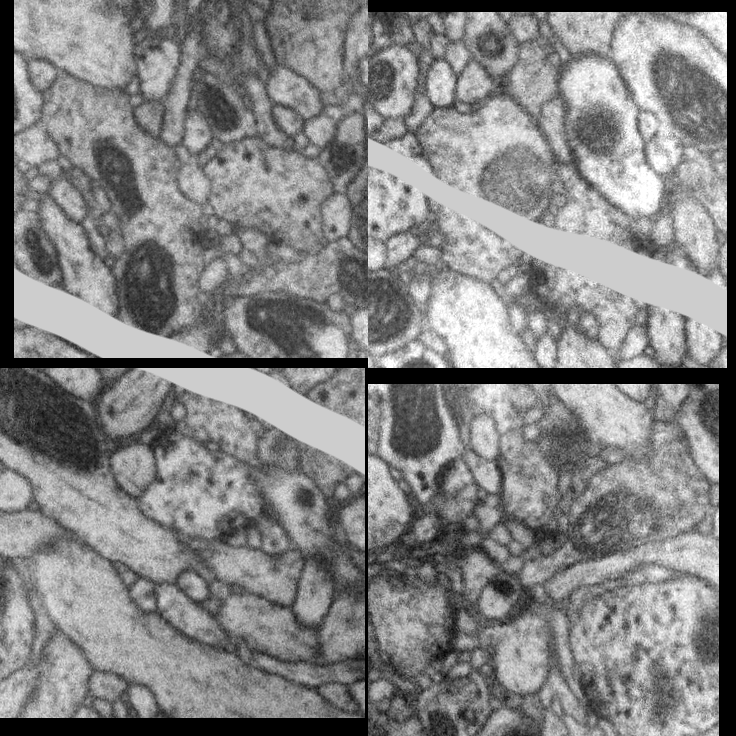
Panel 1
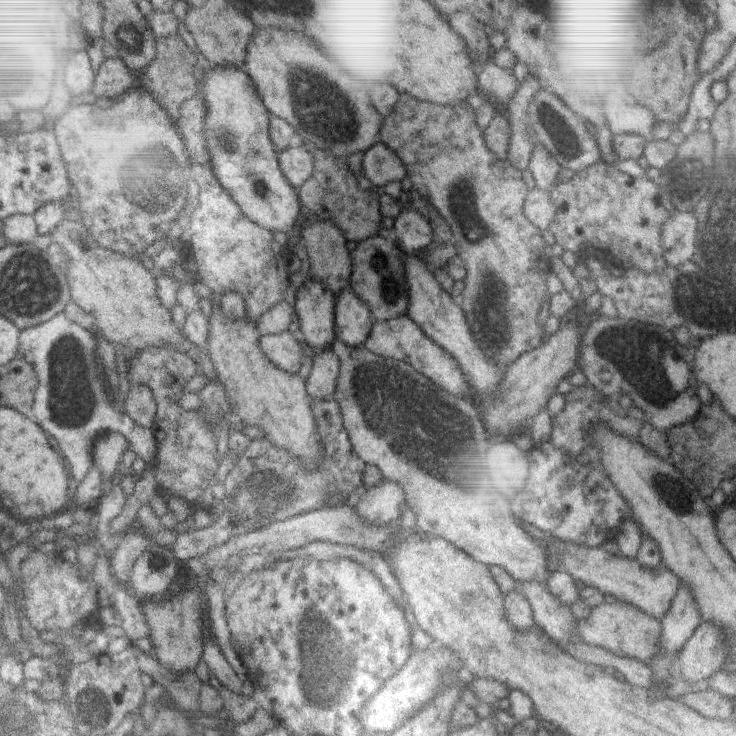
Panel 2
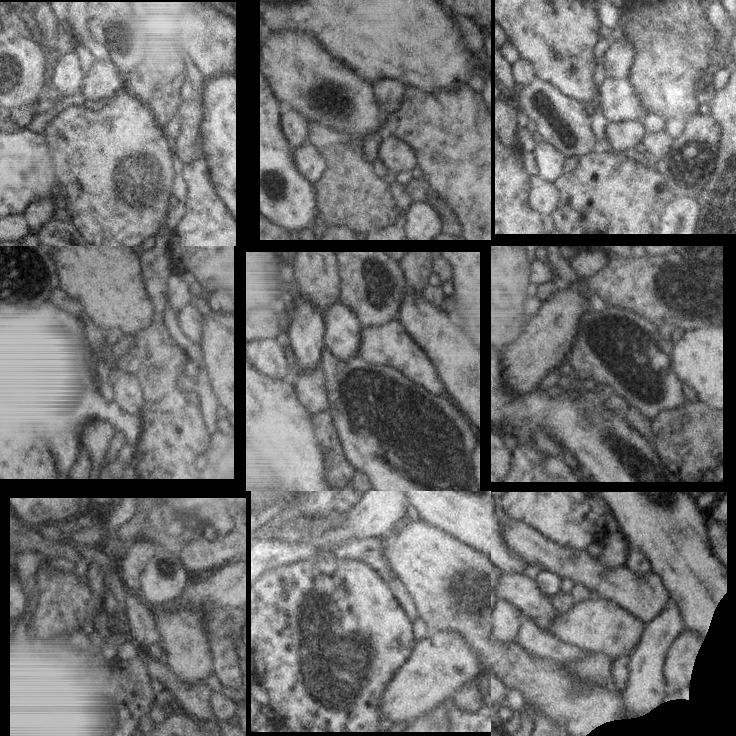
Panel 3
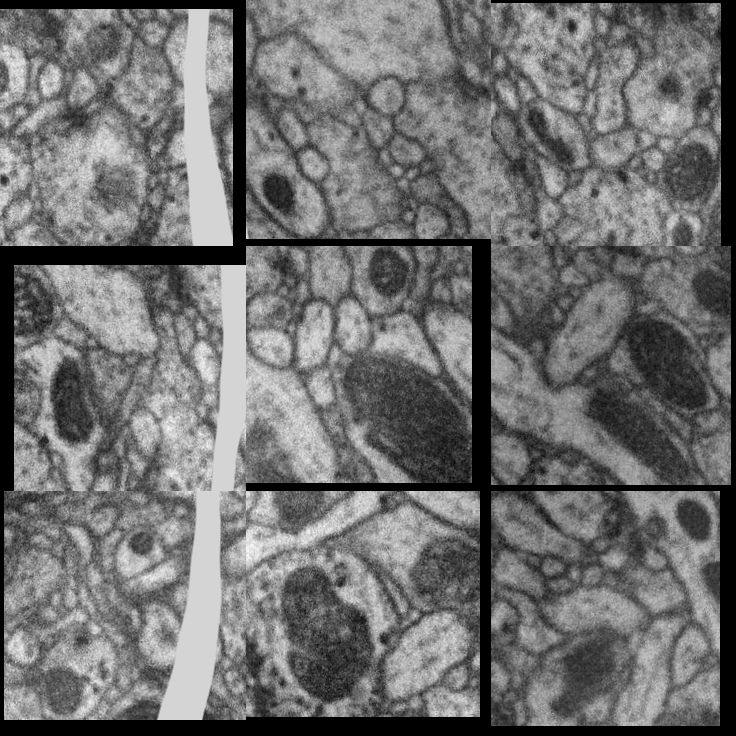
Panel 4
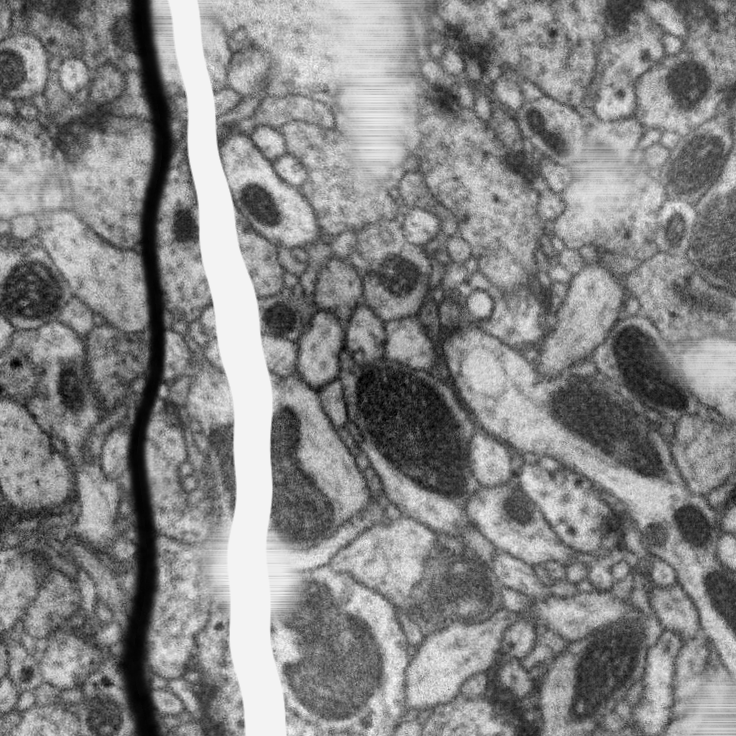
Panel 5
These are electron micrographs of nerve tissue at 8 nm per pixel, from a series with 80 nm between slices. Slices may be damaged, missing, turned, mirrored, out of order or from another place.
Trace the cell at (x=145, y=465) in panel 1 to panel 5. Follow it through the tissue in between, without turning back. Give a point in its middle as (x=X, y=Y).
(x=491, y=462)

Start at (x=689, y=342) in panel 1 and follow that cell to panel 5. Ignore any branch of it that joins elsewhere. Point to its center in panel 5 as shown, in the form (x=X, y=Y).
(x=365, y=334)

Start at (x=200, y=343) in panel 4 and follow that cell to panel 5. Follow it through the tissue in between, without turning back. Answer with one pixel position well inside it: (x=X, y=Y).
(x=174, y=353)

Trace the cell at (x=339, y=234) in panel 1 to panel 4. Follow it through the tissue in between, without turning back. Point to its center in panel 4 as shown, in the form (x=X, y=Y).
(x=682, y=229)

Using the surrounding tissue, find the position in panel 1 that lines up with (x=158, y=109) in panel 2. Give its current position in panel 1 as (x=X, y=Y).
(x=520, y=112)

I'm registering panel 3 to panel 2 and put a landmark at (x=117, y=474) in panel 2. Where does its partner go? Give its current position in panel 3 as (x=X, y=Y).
(x=105, y=462)

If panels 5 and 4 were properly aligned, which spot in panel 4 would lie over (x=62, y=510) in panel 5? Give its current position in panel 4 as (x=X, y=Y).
(x=46, y=491)

